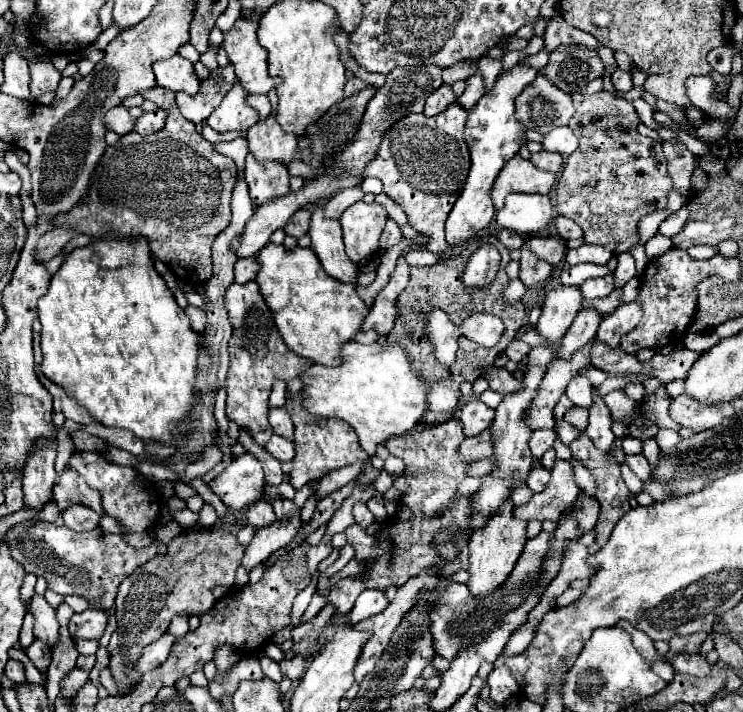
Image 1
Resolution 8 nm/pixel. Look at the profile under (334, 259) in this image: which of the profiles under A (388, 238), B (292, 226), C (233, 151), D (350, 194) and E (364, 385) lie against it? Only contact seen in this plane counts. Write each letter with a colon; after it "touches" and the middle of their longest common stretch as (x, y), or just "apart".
A: apart
B: touches (308, 223)
C: apart
D: touches (328, 216)
E: apart

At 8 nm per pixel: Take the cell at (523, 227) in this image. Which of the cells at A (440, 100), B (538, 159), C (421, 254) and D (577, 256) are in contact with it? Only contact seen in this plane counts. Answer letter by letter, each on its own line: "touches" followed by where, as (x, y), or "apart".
A: apart
B: apart
C: apart
D: apart

